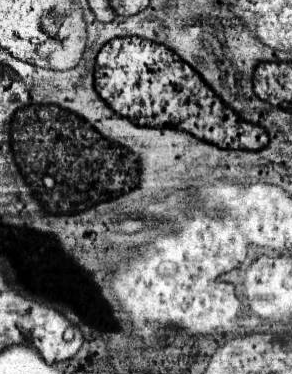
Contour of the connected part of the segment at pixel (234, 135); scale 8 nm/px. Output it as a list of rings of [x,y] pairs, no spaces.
[[[141,37],[111,39],[99,51],[95,87],[101,99],[115,113],[137,125],[181,129],[221,149],[261,151],[269,143],[263,127],[243,121],[219,99],[219,95],[201,79],[201,75],[191,69],[191,65],[179,59],[179,55],[165,45]]]

